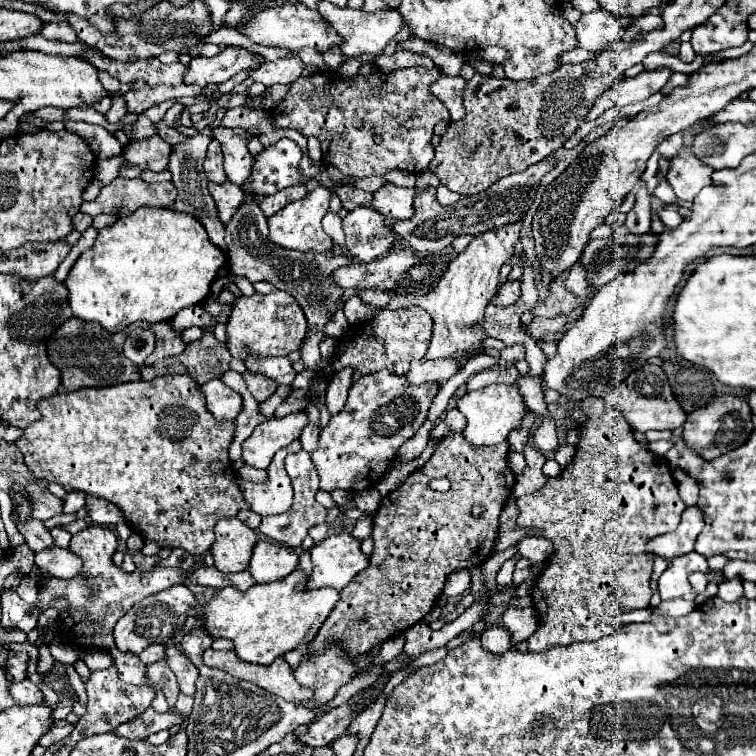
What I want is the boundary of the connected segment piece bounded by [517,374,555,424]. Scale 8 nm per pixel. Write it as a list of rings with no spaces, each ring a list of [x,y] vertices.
[[[528,374],[518,379],[517,385],[523,400],[529,410],[533,411],[536,415],[544,415],[544,418],[548,416],[547,420],[555,421],[551,418],[547,404],[544,401],[542,392],[542,376],[531,377]]]

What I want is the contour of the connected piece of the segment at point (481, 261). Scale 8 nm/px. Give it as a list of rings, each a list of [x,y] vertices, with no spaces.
[[[514,222],[500,230],[488,230],[486,234],[476,236],[476,240],[472,240],[468,248],[450,262],[446,274],[442,276],[434,292],[418,298],[394,298],[394,302],[390,302],[390,310],[416,304],[422,306],[428,314],[432,314],[434,334],[426,358],[452,358],[458,362],[458,366],[464,366],[470,358],[476,356],[472,352],[482,352],[482,342],[488,336],[482,330],[480,320],[484,318],[484,310],[498,290],[498,272],[514,252],[514,246],[520,238],[520,226],[522,222]]]

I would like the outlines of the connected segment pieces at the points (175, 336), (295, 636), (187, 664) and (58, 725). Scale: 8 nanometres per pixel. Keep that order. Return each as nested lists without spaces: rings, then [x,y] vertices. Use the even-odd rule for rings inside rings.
[[[170,322],[154,324],[152,332],[156,334],[156,348],[152,352],[156,358],[176,356],[176,354],[180,354],[186,348],[186,342],[182,340],[182,334],[176,332]]]
[[[296,568],[282,580],[270,584],[254,584],[246,592],[238,590],[236,586],[226,586],[214,600],[204,606],[204,628],[214,638],[232,640],[240,660],[268,666],[278,656],[296,650],[306,642],[312,642],[322,622],[340,600],[340,592],[331,587],[296,592],[296,586],[306,582],[306,578],[306,572]]]
[[[166,648],[166,662],[170,664],[172,672],[178,678],[178,686],[180,692],[186,696],[194,696],[196,694],[196,680],[198,680],[198,668],[190,662],[190,658],[186,658],[178,648]]]
[[[58,720],[58,722],[52,724],[52,730],[48,730],[48,732],[40,738],[40,744],[48,748],[48,746],[52,746],[54,742],[66,738],[72,730],[74,730],[74,724],[70,724],[68,720]]]

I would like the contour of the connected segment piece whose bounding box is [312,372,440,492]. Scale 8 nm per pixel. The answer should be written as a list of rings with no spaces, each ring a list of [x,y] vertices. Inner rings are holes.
[[[390,372],[368,374],[354,382],[348,392],[346,406],[326,428],[322,428],[320,446],[312,452],[320,476],[320,490],[332,492],[342,488],[348,492],[358,492],[372,488],[392,464],[398,448],[424,424],[426,412],[438,388],[440,386],[434,382],[406,386],[402,376]]]

